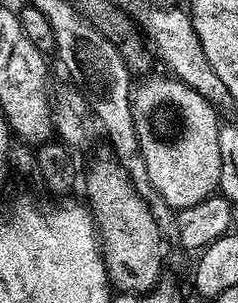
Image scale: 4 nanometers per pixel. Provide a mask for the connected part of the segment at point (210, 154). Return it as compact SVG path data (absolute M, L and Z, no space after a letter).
M163 75L147 79L134 88L131 112L153 189L161 193L170 207L182 209L197 205L197 201L205 201L219 191L221 152L217 133L221 119L215 116L216 108L201 93L177 78Z

